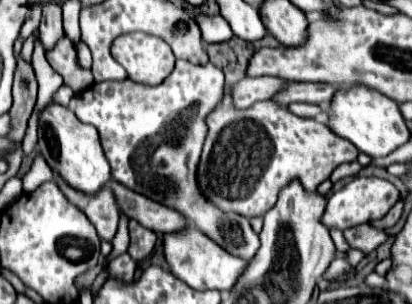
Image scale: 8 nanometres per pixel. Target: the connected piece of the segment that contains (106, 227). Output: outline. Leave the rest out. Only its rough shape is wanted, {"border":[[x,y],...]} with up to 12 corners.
{"border":[[54,175],[66,199],[96,227],[104,241],[118,229],[114,193],[102,187],[86,195]]}

